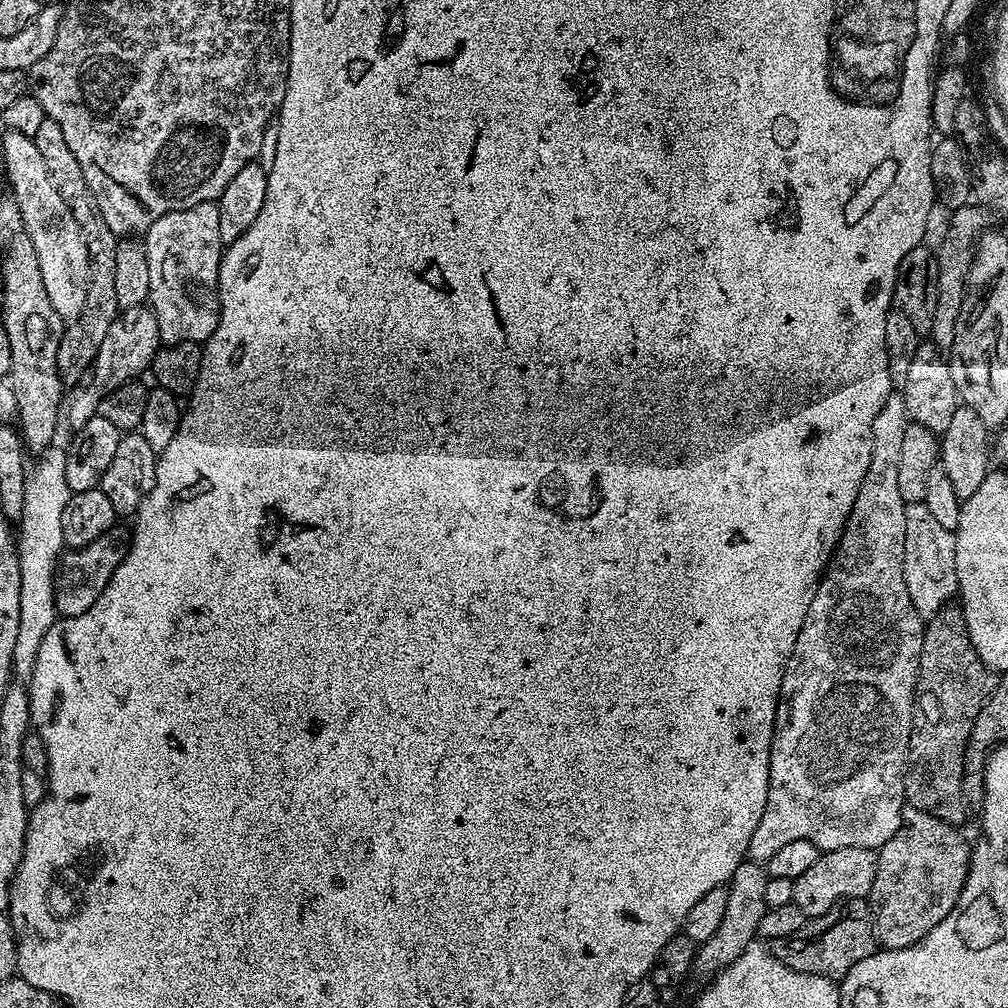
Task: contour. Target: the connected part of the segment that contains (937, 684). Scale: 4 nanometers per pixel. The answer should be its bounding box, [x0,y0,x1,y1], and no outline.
[904,606,994,826]

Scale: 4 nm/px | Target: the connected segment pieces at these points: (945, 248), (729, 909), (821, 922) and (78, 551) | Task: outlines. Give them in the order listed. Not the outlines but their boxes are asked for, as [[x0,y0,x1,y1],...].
[[930,202,989,350],[695,858,768,978],[770,900,877,978],[56,526,132,617]]

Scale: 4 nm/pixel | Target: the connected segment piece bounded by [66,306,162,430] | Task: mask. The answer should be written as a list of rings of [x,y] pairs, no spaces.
[[[151,307],[123,309],[102,339],[86,379],[75,389],[77,392],[73,396],[71,393],[67,401],[66,424],[69,424],[69,429],[75,430],[86,426],[90,418],[98,415],[100,403],[106,394],[110,394],[118,386],[135,381],[139,377],[136,376],[139,372],[147,373],[152,359],[156,357],[156,352],[161,346],[158,322],[154,318]]]

